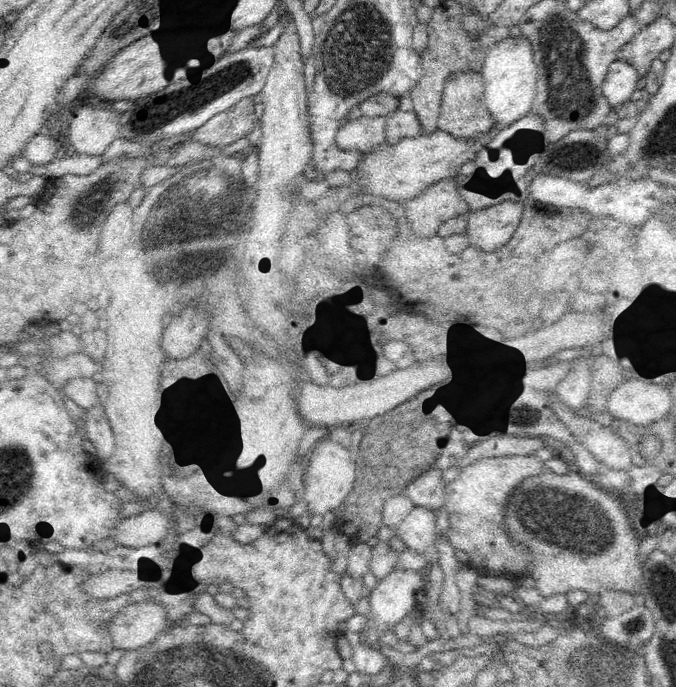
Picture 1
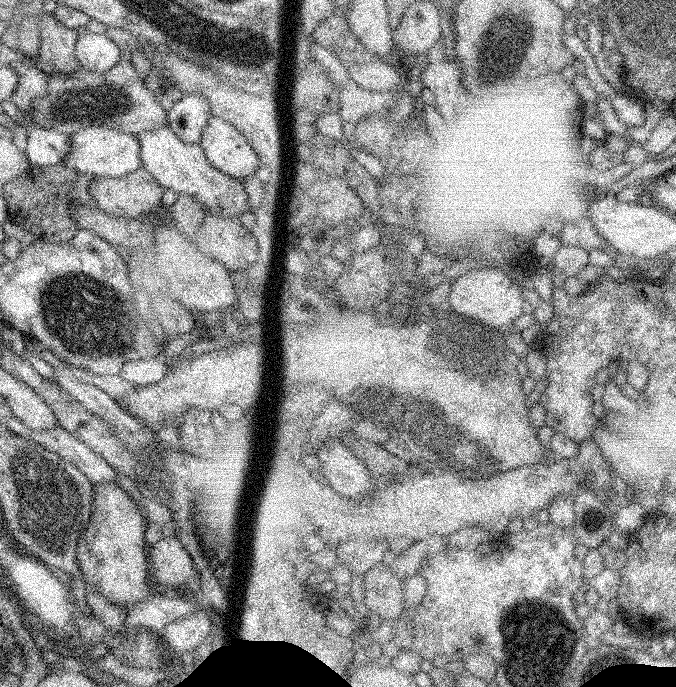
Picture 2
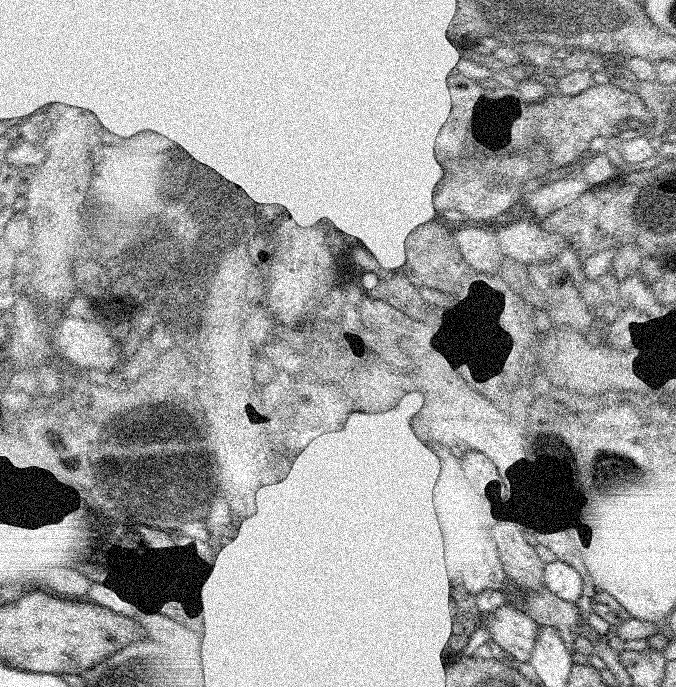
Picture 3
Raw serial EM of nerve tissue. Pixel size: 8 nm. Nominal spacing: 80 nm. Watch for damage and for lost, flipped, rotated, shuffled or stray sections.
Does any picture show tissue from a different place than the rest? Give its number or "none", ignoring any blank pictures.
none

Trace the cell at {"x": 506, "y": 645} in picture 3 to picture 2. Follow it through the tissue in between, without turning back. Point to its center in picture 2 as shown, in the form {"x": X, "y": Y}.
{"x": 30, "y": 85}

